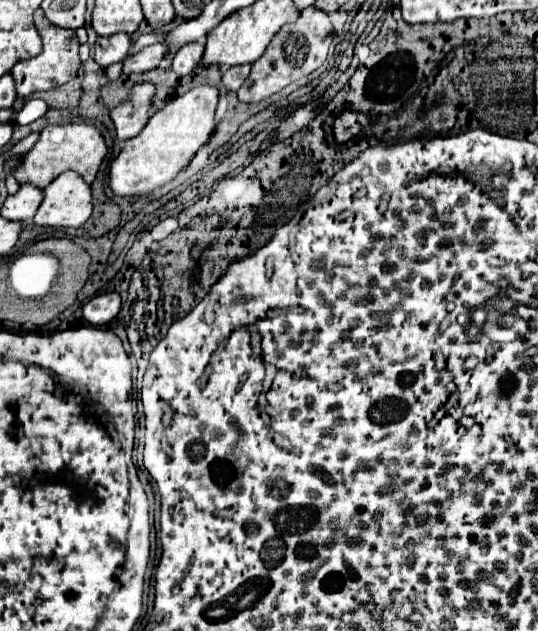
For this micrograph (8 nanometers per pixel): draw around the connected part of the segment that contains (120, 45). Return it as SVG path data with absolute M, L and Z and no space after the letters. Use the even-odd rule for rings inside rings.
M113 34L109 38L97 38L95 42L95 62L99 66L109 66L121 62L131 46L129 34Z

